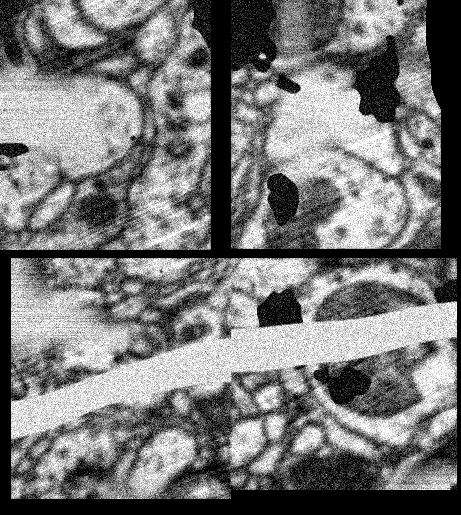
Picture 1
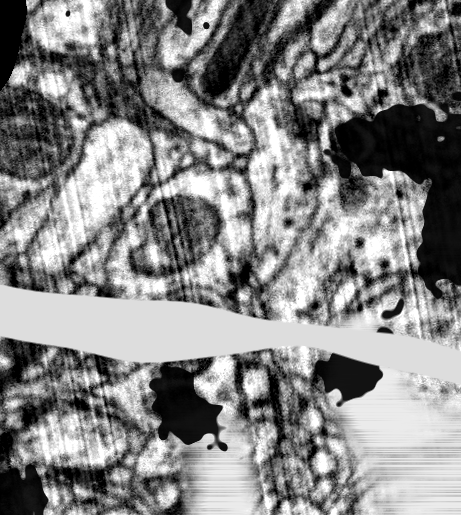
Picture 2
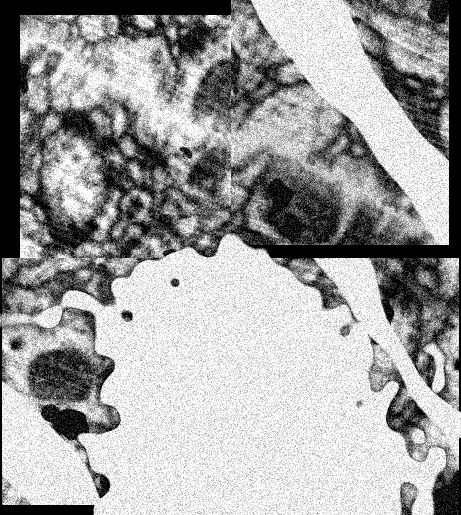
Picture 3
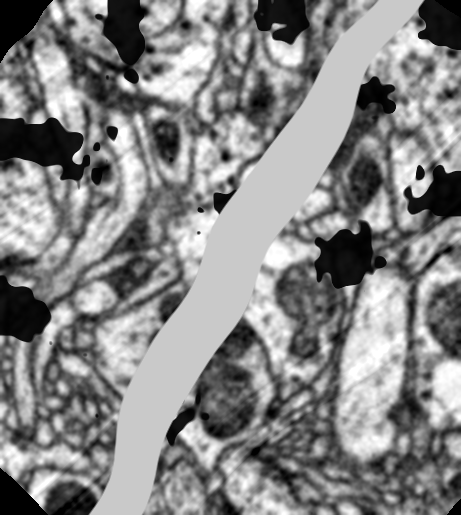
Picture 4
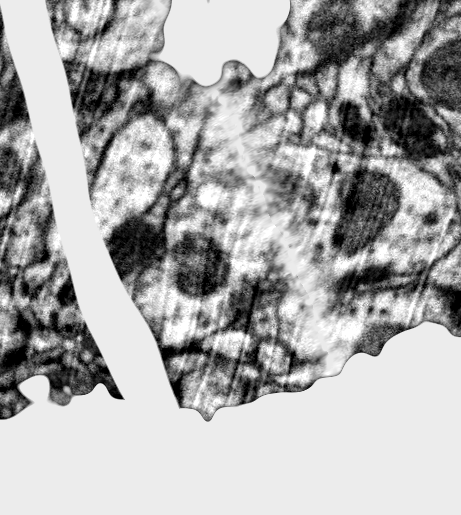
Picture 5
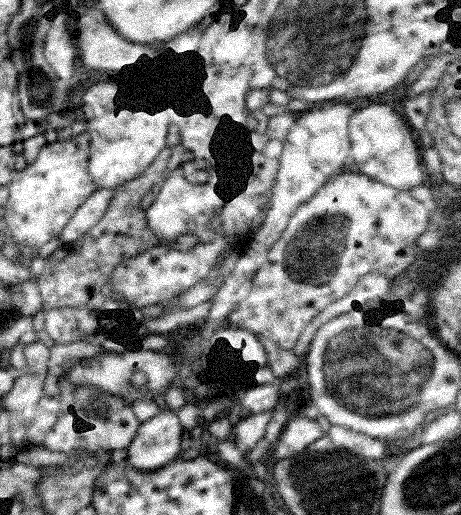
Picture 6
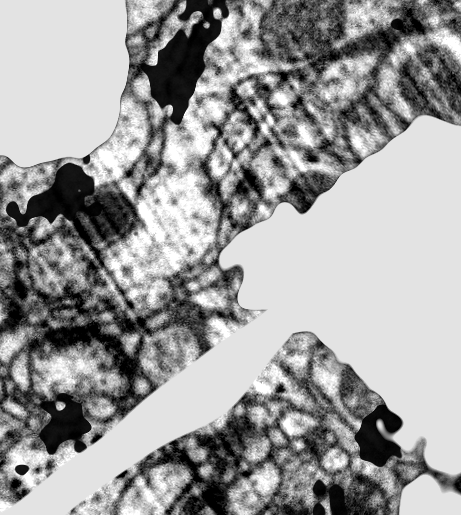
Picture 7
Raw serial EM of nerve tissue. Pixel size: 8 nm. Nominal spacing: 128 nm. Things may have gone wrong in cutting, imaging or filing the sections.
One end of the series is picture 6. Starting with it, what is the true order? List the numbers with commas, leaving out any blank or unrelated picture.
6, 1, 7, 5, 3, 2, 4

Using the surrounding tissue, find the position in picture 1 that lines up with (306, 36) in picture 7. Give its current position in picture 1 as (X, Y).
(298, 25)

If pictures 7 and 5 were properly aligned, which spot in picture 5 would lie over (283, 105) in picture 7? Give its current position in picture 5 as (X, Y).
(320, 110)

